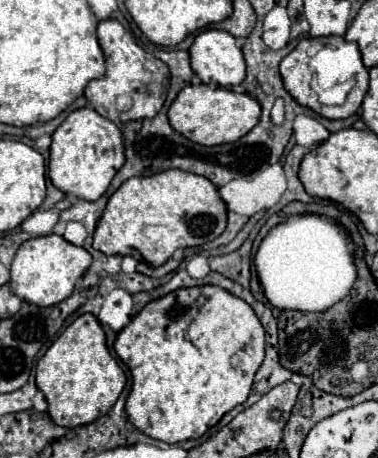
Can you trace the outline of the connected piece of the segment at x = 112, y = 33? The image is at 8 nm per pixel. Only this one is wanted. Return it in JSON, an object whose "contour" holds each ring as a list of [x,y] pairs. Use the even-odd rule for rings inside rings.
{"contour":[[[105,19],[97,25],[99,45],[107,59],[107,73],[101,79],[93,79],[87,83],[85,97],[89,105],[103,117],[111,119],[113,123],[125,123],[133,119],[151,119],[161,111],[165,103],[165,95],[169,91],[169,67],[145,53],[137,43],[135,37],[117,21],[117,19]],[[127,95],[131,99],[131,105],[125,111],[117,109],[117,97]]]}

